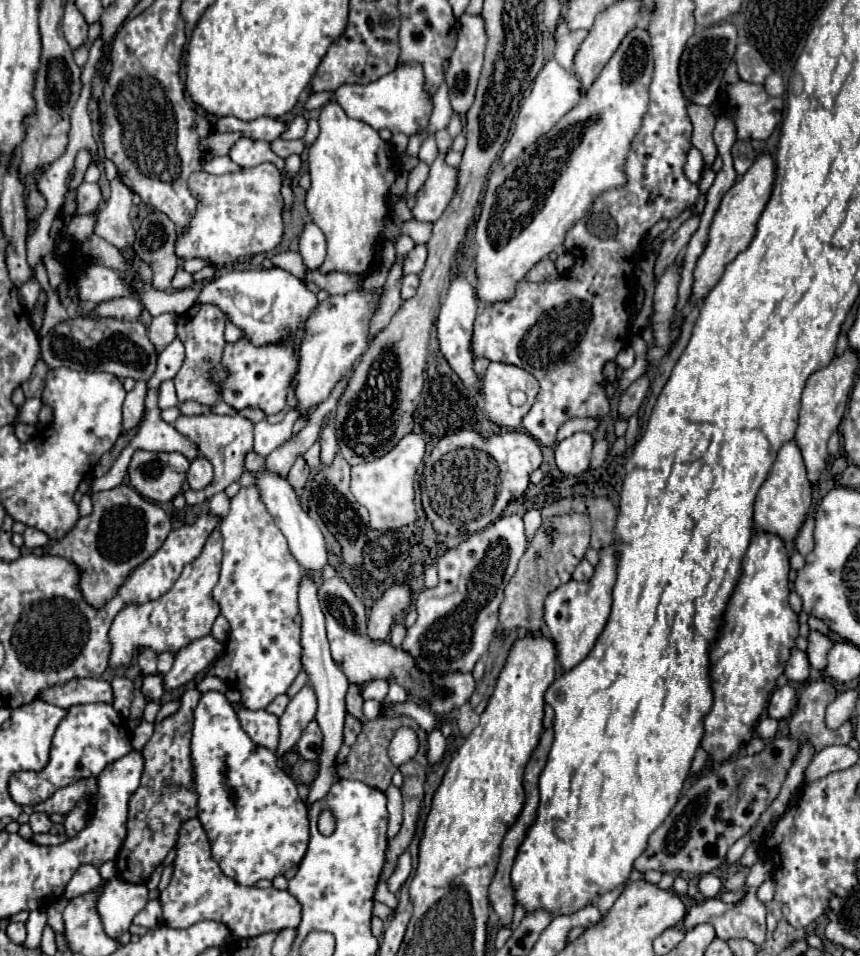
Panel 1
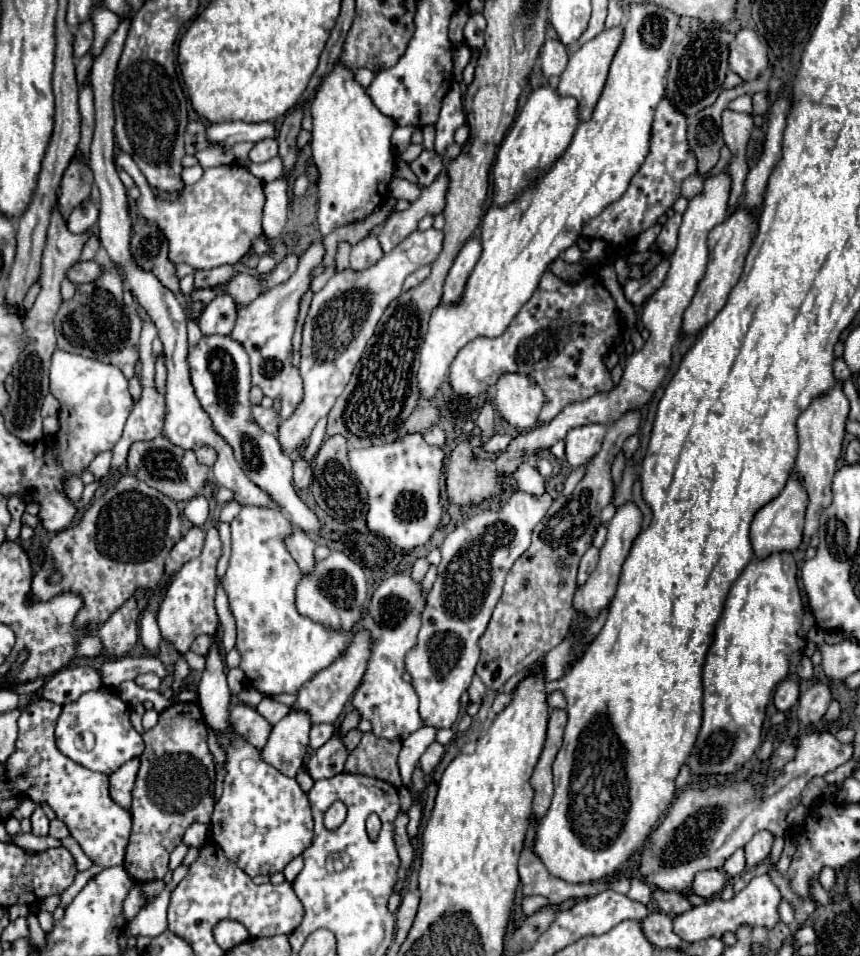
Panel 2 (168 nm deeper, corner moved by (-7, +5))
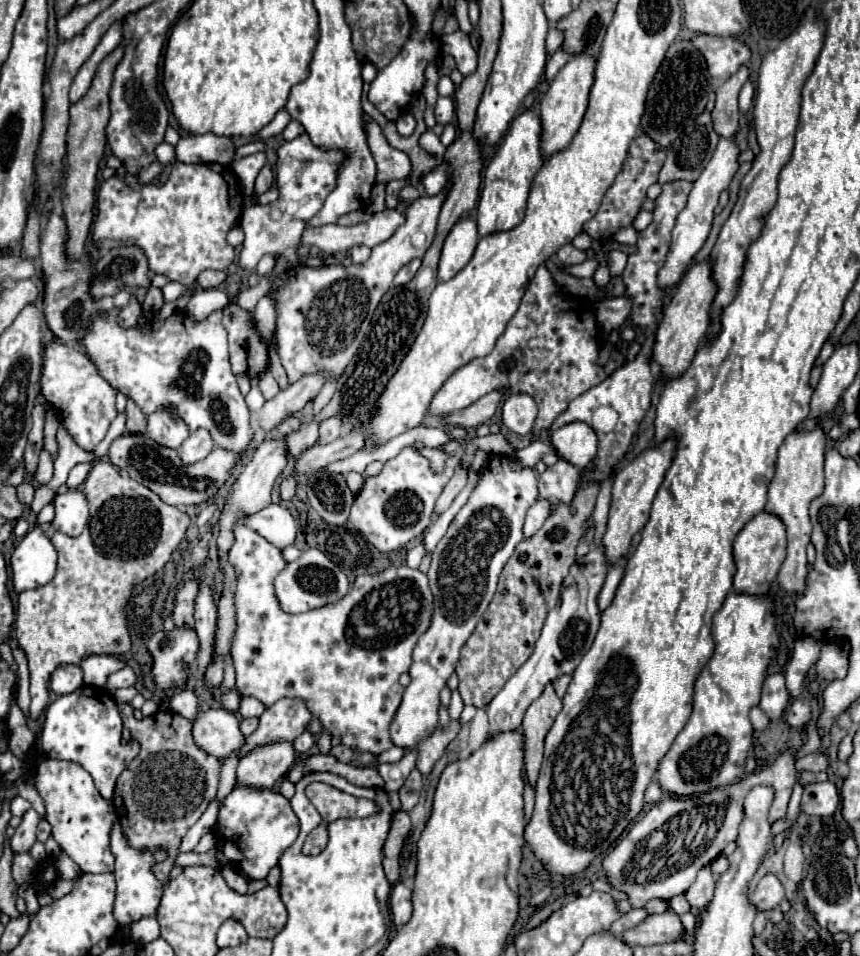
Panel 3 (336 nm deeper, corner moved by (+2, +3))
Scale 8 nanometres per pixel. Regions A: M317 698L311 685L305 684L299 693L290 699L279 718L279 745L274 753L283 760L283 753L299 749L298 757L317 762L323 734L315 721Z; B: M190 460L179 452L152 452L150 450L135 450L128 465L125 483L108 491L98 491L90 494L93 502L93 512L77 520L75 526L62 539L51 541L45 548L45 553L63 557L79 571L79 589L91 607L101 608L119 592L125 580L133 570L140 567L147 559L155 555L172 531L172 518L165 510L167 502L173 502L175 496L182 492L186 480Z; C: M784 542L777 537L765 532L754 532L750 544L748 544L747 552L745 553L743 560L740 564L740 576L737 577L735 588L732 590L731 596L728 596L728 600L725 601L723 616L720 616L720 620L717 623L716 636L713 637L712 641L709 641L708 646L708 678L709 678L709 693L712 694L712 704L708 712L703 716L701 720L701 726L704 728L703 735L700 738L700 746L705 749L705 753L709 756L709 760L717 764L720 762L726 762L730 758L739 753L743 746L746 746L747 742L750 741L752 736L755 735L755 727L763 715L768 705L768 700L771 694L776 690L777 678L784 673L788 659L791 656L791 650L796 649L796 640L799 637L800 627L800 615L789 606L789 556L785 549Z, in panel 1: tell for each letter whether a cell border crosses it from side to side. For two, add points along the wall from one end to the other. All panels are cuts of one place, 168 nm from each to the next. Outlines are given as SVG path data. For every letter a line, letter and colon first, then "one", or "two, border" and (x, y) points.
A: two, border (314, 720), (302, 731), (295, 743), (295, 748)
B: two, border (126, 482), (143, 496), (163, 505)
C: one

